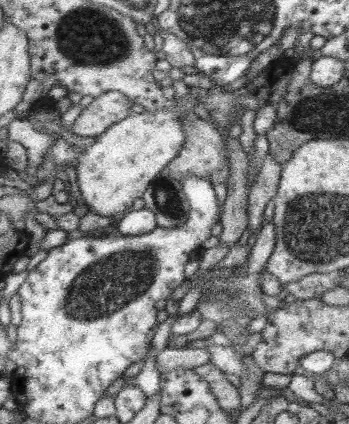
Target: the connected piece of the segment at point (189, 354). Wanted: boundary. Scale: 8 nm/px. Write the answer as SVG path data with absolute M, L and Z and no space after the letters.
M167 347L156 355L156 366L158 366L160 373L171 372L176 368L200 367L210 361L212 361L212 356L206 348Z

